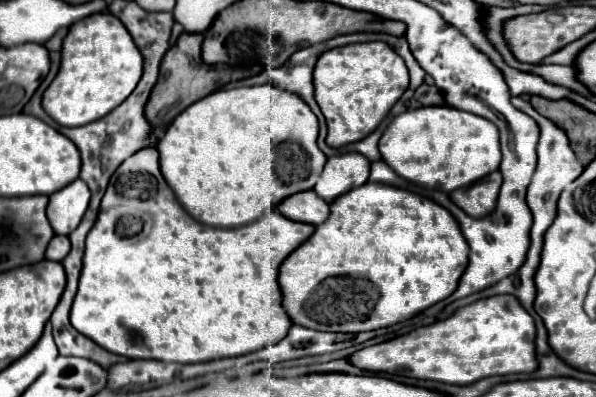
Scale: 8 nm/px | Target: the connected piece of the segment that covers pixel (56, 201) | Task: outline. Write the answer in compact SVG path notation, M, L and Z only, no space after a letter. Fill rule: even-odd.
M78 178L66 188L54 192L48 202L48 220L56 234L70 234L80 224L90 202L88 186Z

